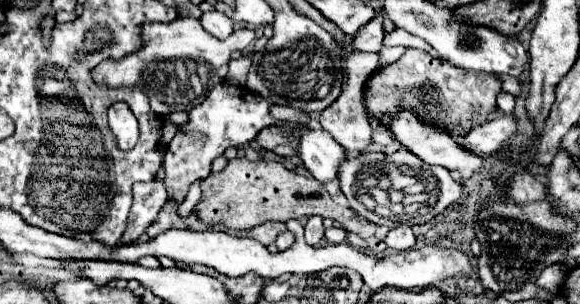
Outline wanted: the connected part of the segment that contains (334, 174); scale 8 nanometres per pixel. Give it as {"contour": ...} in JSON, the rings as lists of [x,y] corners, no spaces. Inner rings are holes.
{"contour":[[[313,121],[301,131],[299,157],[311,175],[325,185],[339,177],[339,163],[347,159],[347,153],[343,147],[339,147],[339,143],[335,143],[331,135],[327,135],[327,131],[321,129],[317,121]]]}

